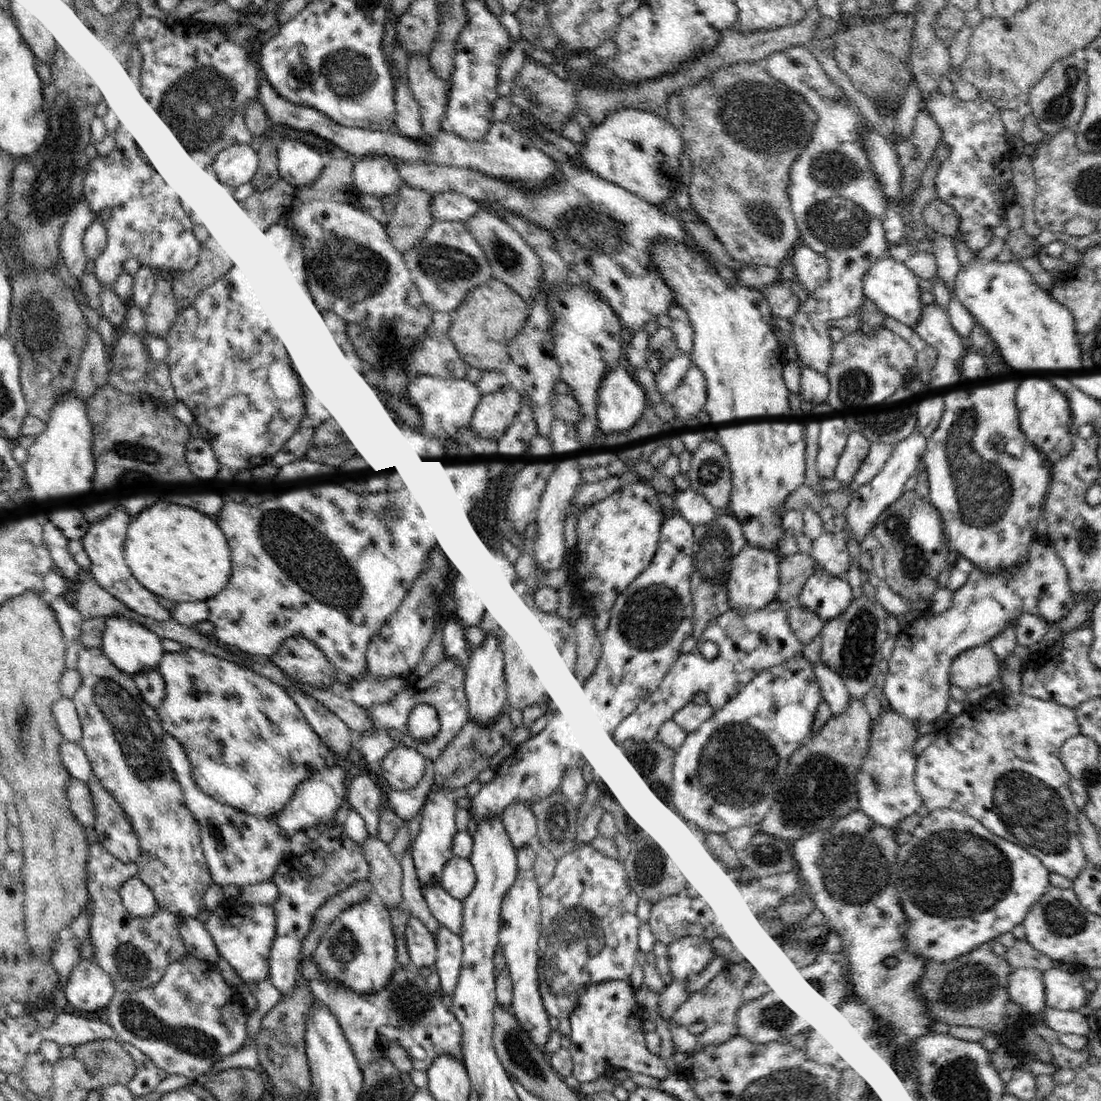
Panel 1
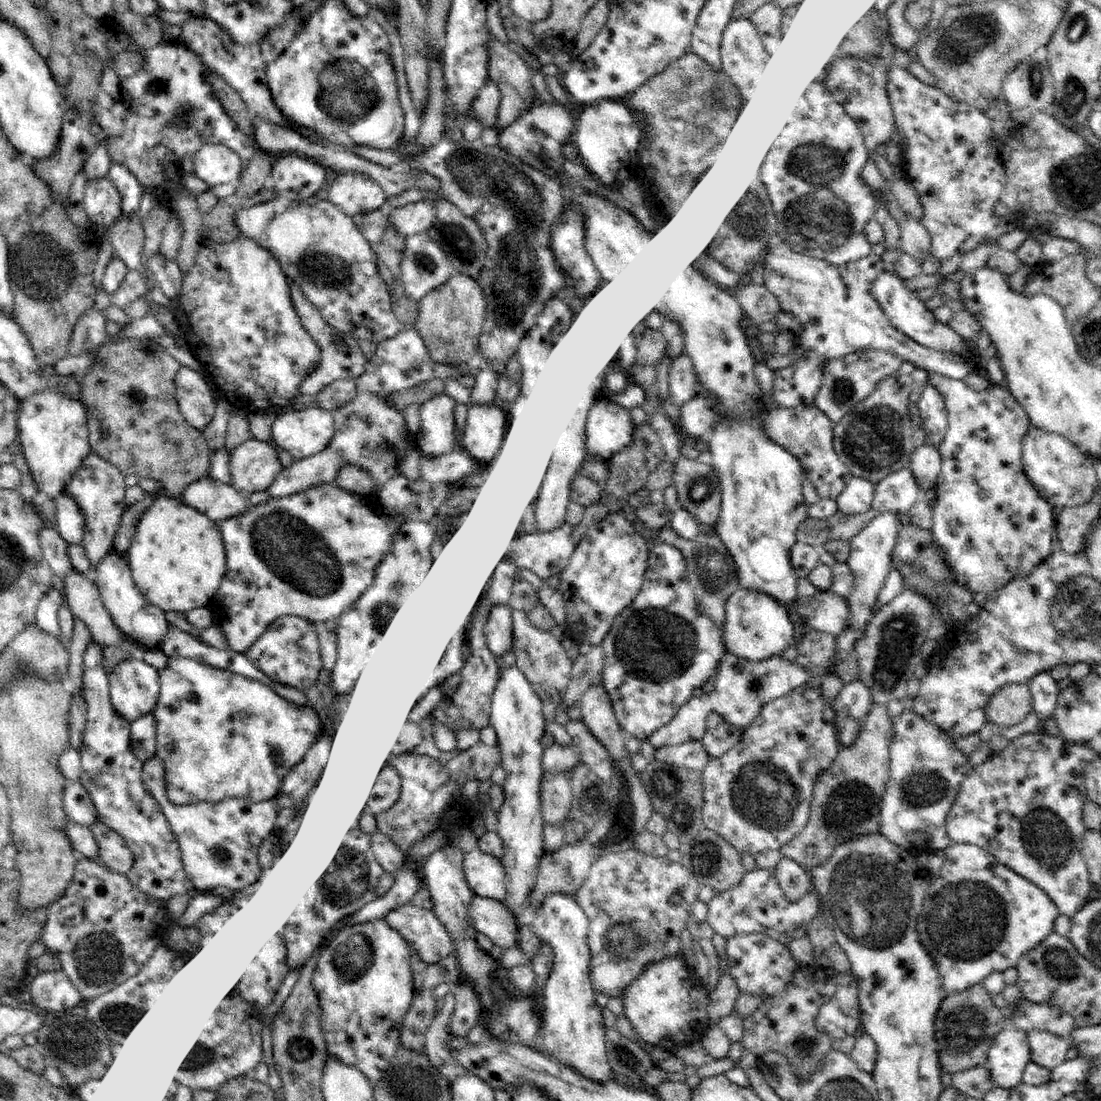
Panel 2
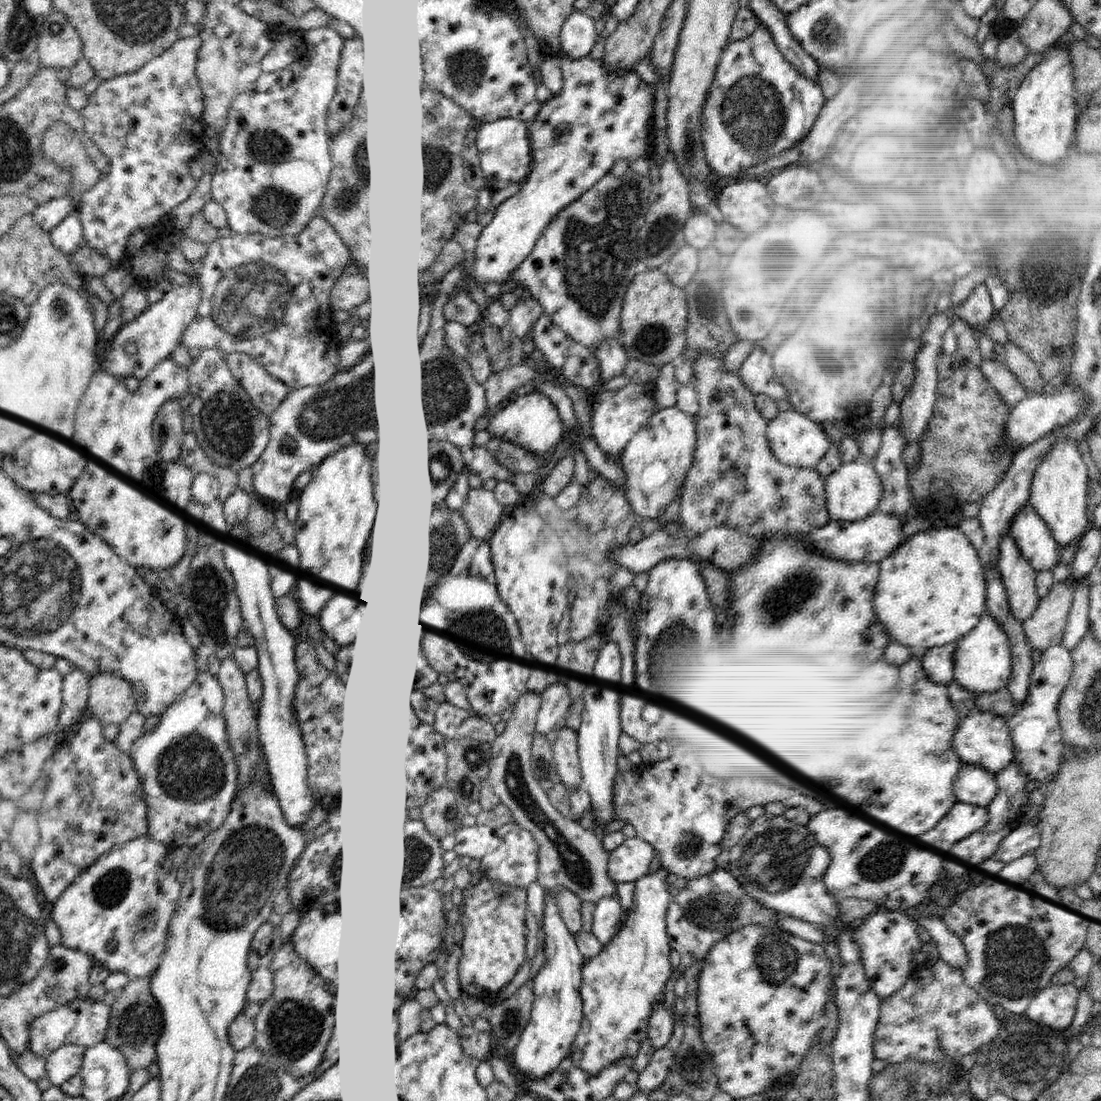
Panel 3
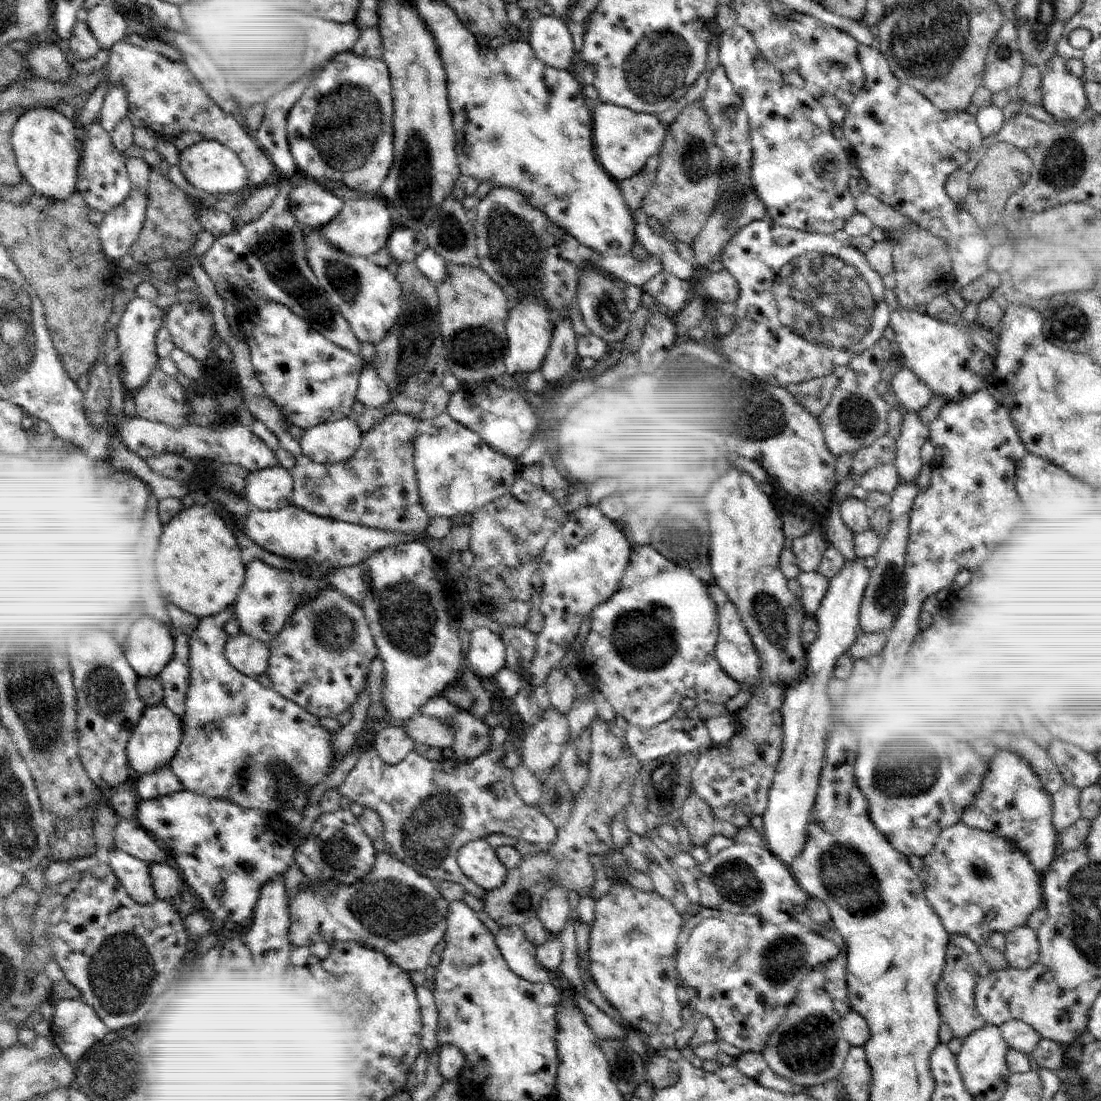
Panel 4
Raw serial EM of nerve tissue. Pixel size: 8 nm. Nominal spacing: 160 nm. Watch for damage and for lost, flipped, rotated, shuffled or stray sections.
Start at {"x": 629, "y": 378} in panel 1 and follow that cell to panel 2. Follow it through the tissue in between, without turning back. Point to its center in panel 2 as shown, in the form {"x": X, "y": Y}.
{"x": 611, "y": 429}

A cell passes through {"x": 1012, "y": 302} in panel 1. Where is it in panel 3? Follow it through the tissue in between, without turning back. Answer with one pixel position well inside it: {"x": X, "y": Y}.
{"x": 26, "y": 400}

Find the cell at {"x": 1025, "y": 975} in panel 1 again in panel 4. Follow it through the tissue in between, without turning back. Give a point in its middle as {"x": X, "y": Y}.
{"x": 982, "y": 1061}

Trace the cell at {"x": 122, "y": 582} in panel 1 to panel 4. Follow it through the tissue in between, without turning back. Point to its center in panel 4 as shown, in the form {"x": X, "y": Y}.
{"x": 149, "y": 646}

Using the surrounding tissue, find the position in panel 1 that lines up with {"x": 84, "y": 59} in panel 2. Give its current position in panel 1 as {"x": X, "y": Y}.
{"x": 75, "y": 78}

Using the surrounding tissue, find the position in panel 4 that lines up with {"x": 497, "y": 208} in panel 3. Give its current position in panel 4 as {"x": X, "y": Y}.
{"x": 630, "y": 201}

